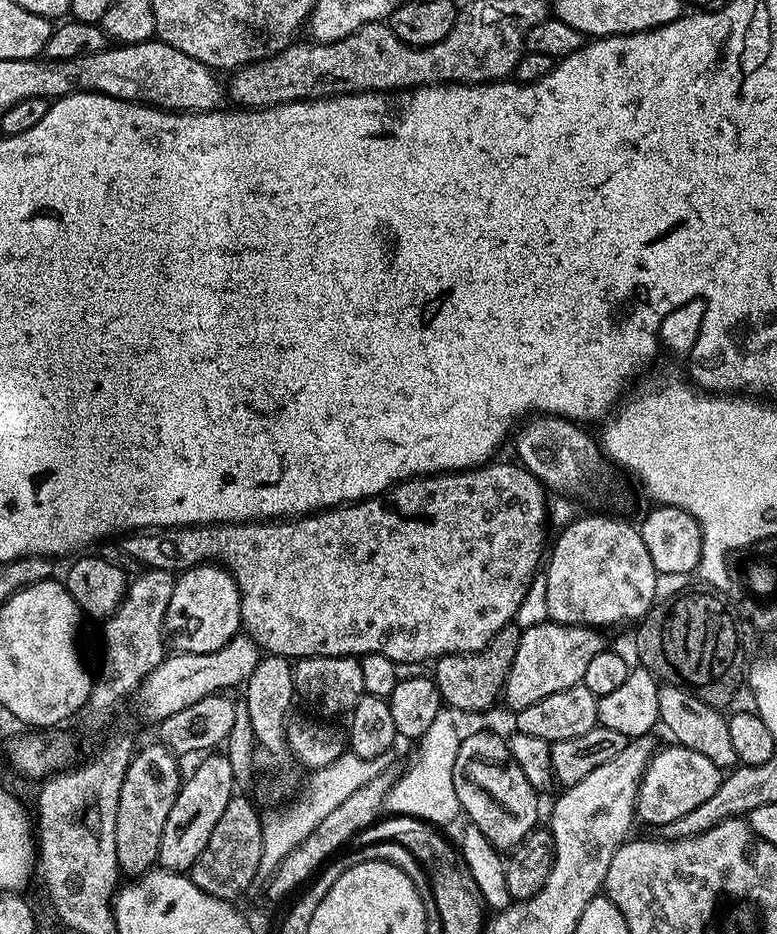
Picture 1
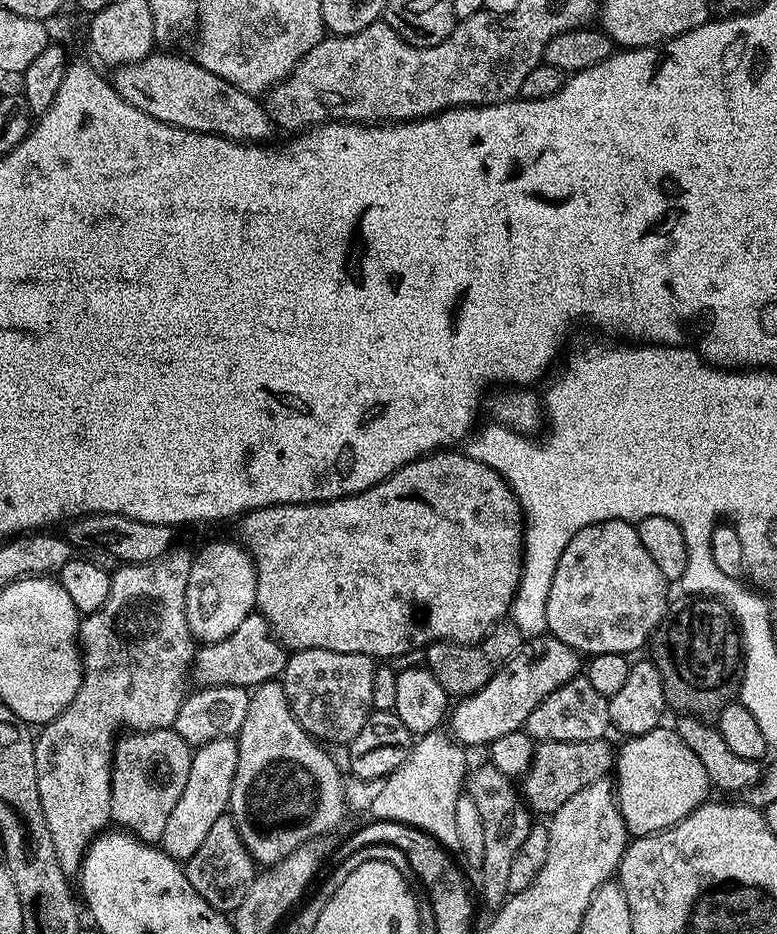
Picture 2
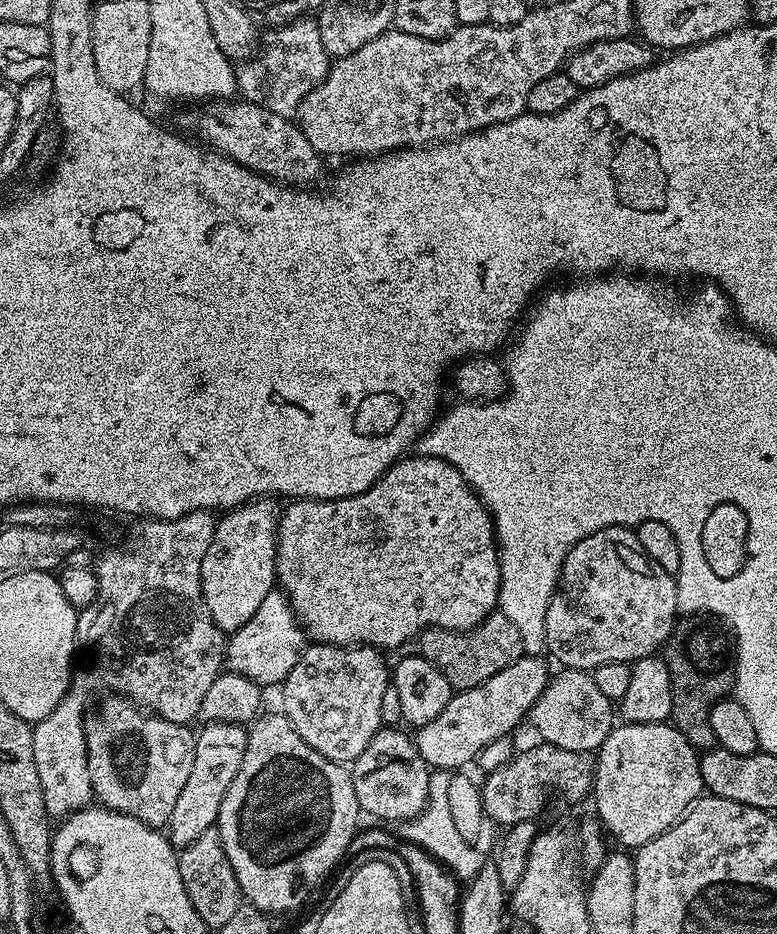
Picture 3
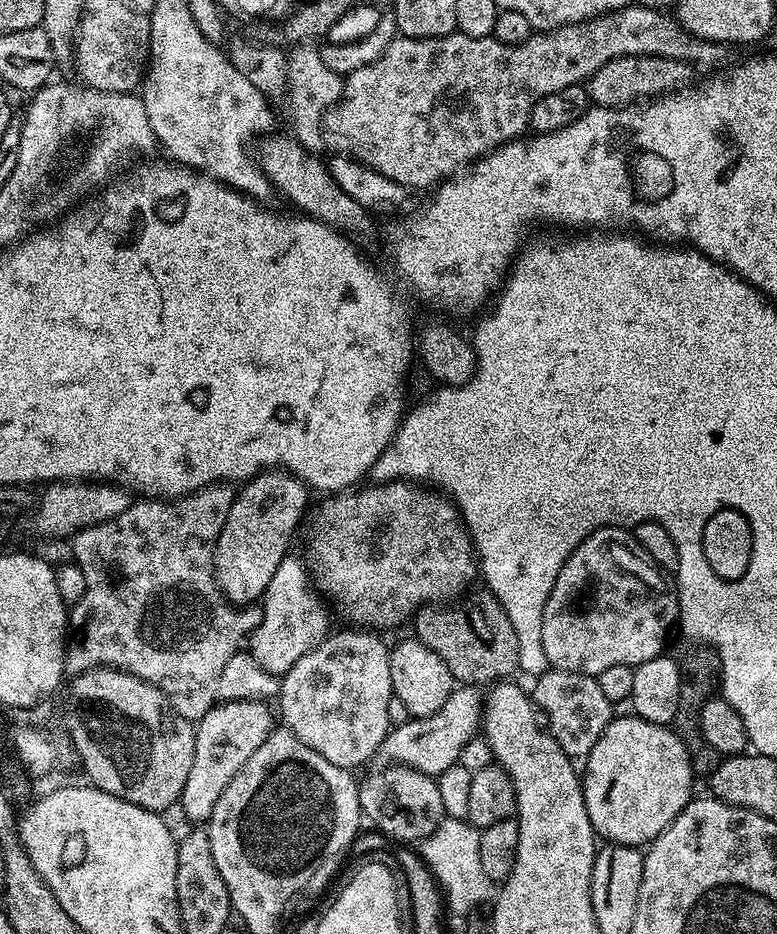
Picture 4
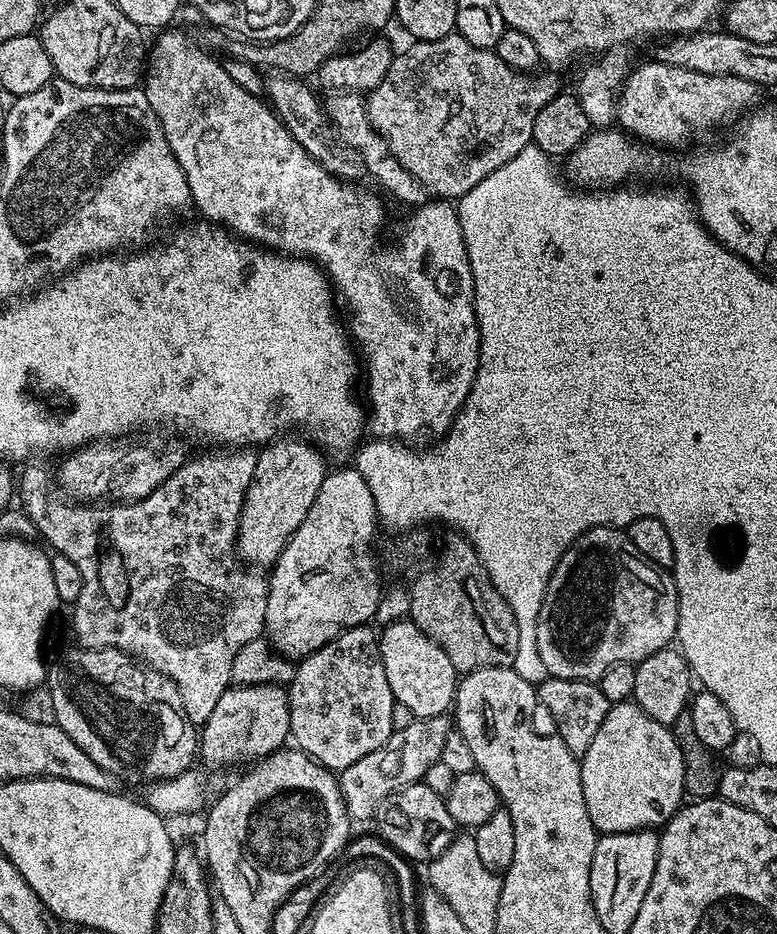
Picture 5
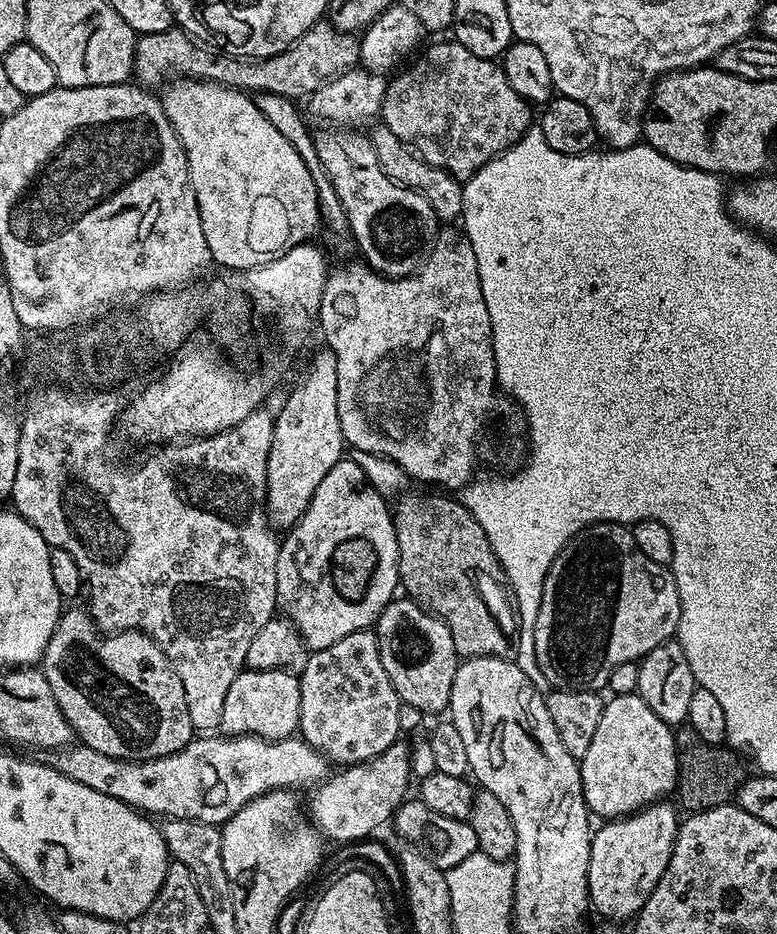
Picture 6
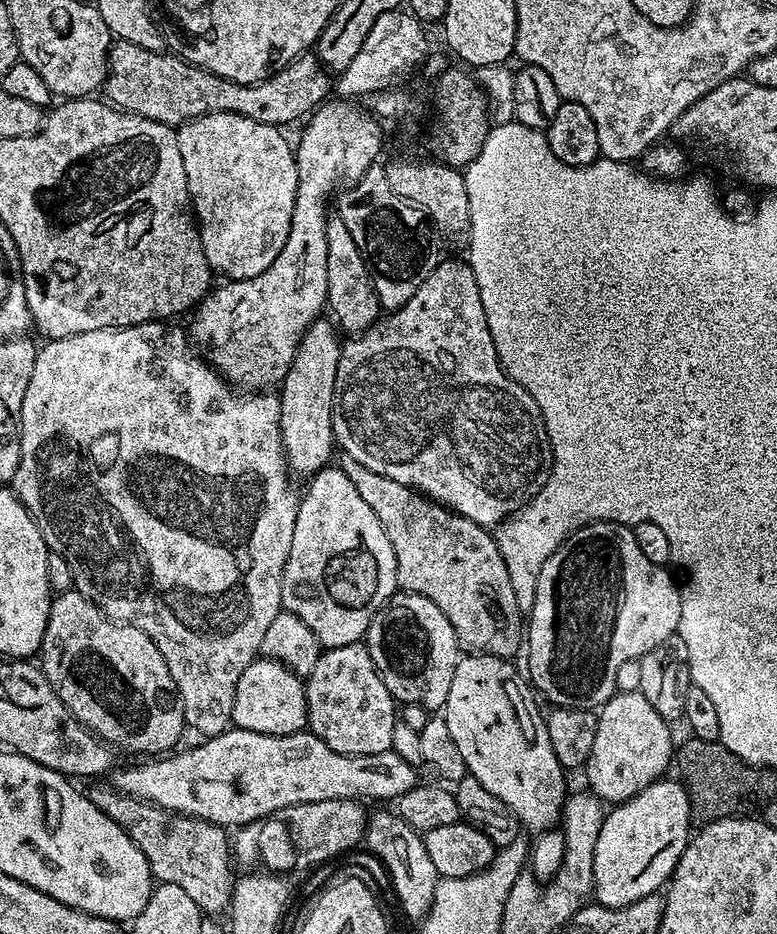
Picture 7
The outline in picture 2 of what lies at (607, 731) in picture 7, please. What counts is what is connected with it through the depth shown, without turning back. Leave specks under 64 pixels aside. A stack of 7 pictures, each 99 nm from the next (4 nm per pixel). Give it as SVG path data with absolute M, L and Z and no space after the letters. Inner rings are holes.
M661 726L641 736L625 739L623 743L624 745L619 745L616 754L614 787L616 804L620 808L624 824L628 827L629 837L664 832L682 822L682 818L686 818L698 805L709 799L708 775L702 767L702 762L698 762L698 754L694 754L694 750L690 750L690 746L686 746L686 742L682 742L682 738L671 727Z

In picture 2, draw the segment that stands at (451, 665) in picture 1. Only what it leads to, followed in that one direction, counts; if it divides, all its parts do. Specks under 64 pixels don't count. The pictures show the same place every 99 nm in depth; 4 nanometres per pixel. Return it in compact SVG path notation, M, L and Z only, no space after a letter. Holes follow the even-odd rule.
M501 622L484 637L478 644L449 644L446 640L438 640L435 644L427 645L423 653L423 663L432 671L434 678L442 682L442 690L446 690L449 697L463 698L472 696L490 682L490 678L510 658L518 654L522 637L518 626L510 622Z

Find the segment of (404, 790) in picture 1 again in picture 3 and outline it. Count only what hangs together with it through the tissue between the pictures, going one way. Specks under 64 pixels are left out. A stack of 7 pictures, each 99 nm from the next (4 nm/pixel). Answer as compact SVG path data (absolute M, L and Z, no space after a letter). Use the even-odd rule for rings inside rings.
M435 769L428 780L428 804L420 811L419 816L413 820L403 821L399 825L399 835L408 840L411 844L417 844L424 848L436 860L440 861L457 880L467 882L473 880L478 874L482 863L479 847L475 843L465 840L458 834L457 827L454 826L453 815L450 814L449 799L447 797L448 784L450 784L449 771L445 769Z

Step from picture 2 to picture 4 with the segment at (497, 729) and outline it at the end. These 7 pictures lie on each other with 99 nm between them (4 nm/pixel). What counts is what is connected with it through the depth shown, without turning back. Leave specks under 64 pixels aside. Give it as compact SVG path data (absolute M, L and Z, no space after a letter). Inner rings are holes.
M456 686L453 687L450 698L446 698L446 702L442 706L442 710L438 710L429 716L421 716L419 718L411 718L400 727L393 727L388 733L388 738L384 745L380 747L379 755L389 756L389 761L395 762L397 765L413 768L414 770L426 774L427 776L437 778L444 770L449 770L455 764L460 763L460 755L463 747L466 746L471 739L478 736L482 728L482 692L476 686Z

